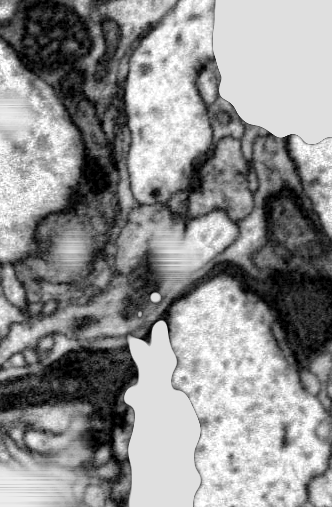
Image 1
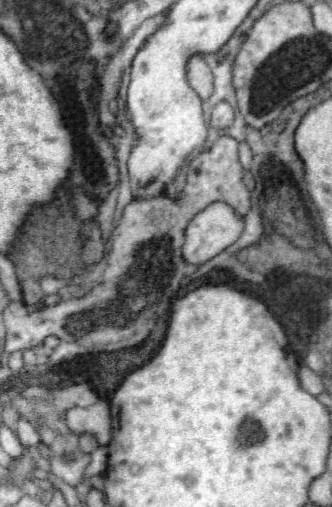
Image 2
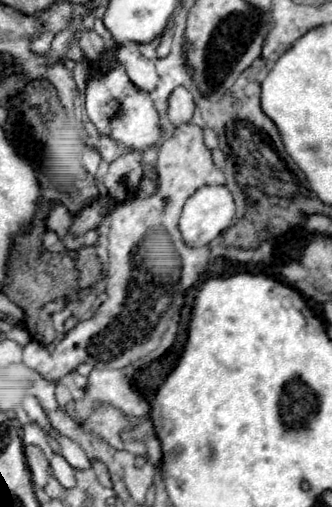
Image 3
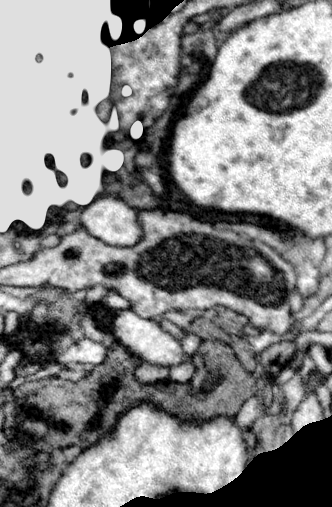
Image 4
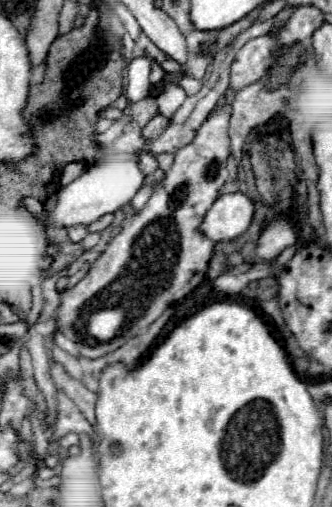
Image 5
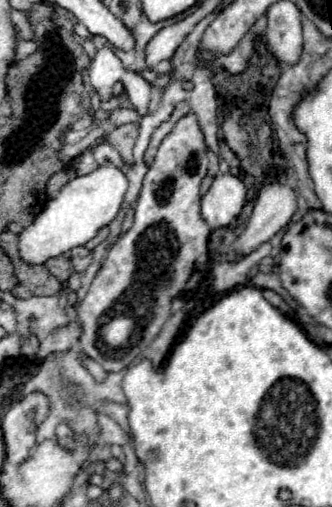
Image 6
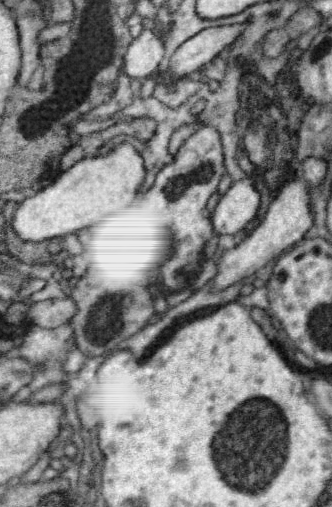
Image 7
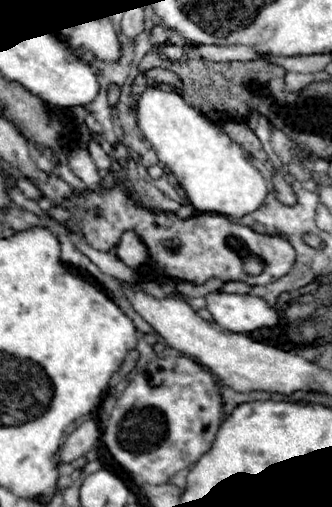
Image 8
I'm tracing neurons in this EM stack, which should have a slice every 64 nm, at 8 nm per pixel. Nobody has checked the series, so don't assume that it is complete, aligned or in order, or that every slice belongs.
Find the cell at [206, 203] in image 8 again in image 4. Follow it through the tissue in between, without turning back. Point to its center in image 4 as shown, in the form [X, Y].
[144, 337]

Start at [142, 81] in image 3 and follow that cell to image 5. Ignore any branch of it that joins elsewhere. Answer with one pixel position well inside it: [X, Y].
[154, 22]

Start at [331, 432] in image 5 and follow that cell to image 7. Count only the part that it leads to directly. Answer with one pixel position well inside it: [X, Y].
[327, 397]

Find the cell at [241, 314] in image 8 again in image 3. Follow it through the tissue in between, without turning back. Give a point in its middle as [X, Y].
[210, 212]

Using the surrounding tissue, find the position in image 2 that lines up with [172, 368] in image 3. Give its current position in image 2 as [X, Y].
[139, 365]

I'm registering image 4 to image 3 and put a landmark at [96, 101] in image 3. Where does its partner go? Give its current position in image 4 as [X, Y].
[34, 358]

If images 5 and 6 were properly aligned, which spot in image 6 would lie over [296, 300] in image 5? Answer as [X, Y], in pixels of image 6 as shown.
[303, 273]

